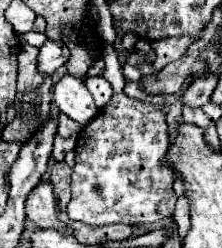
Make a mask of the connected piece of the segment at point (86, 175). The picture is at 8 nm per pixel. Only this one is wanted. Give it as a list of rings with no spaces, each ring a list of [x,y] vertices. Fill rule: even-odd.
[[[102,43],[102,57],[104,57],[104,79],[112,85],[112,97],[106,107],[80,131],[76,143],[76,165],[72,171],[72,199],[66,207],[66,213],[72,221],[82,221],[92,227],[100,225],[148,225],[162,219],[170,219],[176,205],[176,195],[172,189],[174,171],[162,165],[162,159],[168,151],[168,125],[166,113],[162,107],[152,103],[144,103],[138,99],[130,99],[124,95],[124,75],[118,63],[118,55],[112,45]]]

